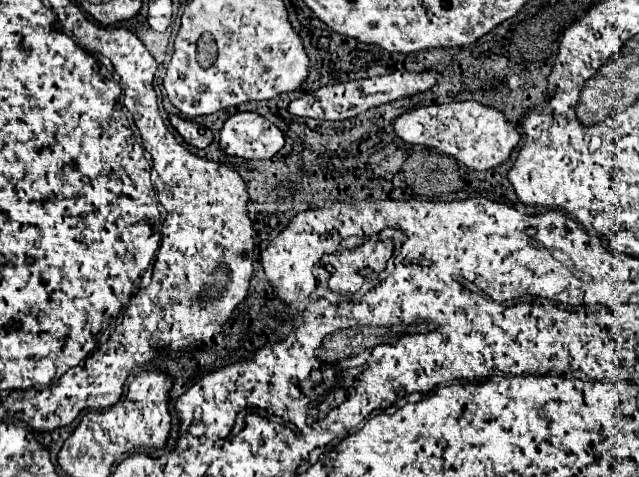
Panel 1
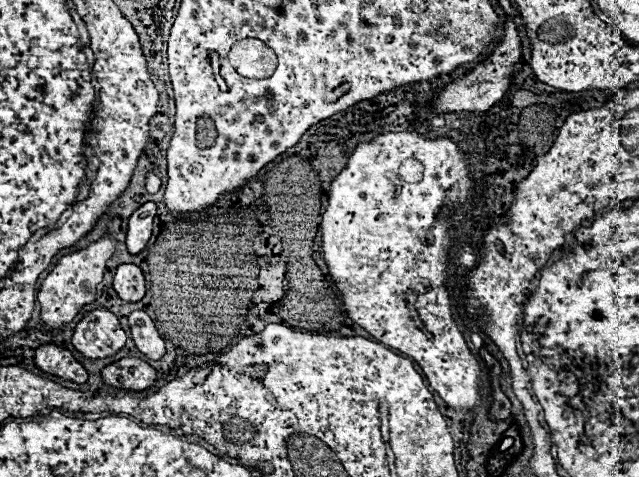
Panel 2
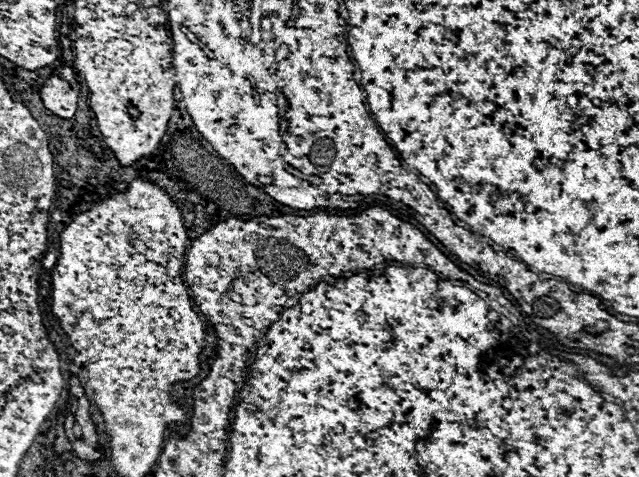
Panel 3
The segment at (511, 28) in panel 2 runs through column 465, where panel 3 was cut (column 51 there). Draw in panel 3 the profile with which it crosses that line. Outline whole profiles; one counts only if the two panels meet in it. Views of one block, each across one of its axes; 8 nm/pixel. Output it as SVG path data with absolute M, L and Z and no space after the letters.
M62 66L59 70L54 70L54 74L40 88L40 96L48 110L52 110L60 118L70 120L78 110L80 96L80 84L73 69Z

